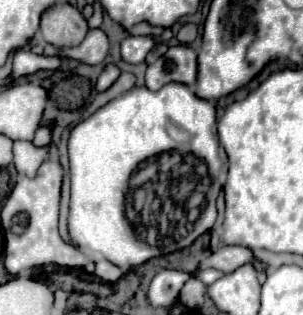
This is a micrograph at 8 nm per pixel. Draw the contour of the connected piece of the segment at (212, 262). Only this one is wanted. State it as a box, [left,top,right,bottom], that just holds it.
[201,246,271,272]

